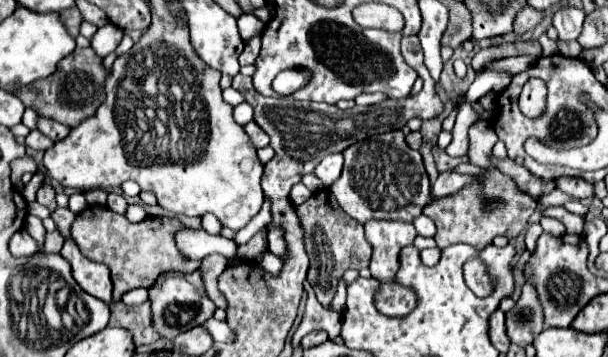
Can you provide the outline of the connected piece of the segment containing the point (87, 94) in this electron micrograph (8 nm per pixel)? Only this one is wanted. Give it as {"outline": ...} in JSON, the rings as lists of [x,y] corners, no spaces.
{"outline":[[[78,47],[72,55],[60,61],[60,67],[54,75],[50,75],[48,79],[30,83],[28,87],[20,87],[16,95],[18,99],[22,99],[26,107],[32,107],[38,115],[46,115],[48,119],[64,123],[66,127],[78,127],[84,119],[96,113],[100,103],[104,103],[104,95],[106,95],[104,83],[108,75],[110,75],[110,69],[102,65],[102,59],[92,51],[92,47],[88,49]]]}

